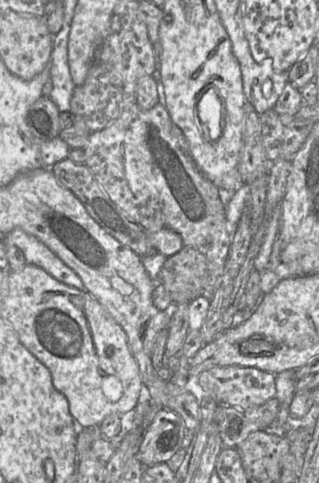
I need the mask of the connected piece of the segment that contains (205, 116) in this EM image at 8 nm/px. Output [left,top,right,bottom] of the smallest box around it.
[196,87,223,140]

